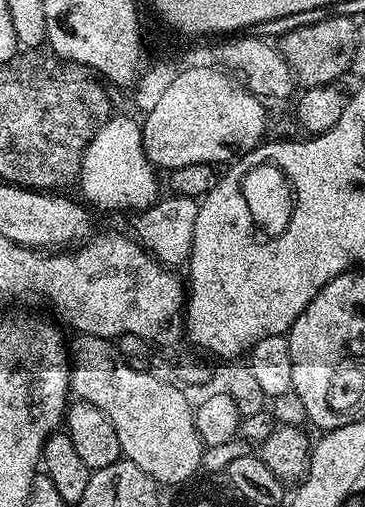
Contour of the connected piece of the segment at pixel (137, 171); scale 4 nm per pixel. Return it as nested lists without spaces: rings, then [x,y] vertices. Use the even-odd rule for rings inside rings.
[[[114,115],[91,138],[82,158],[79,185],[82,197],[97,206],[129,206],[144,210],[159,198],[155,168],[144,152],[142,125],[127,116]]]

